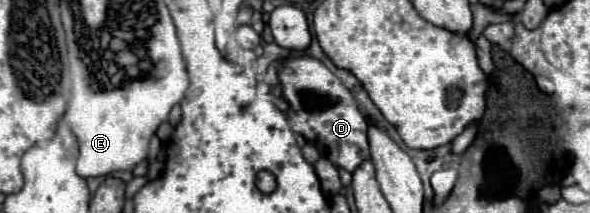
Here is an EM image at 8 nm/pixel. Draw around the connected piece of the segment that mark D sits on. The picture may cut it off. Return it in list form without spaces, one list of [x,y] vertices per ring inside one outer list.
[[[302,55],[280,61],[278,77],[284,87],[284,99],[290,103],[286,115],[292,131],[302,133],[336,167],[344,167],[350,173],[364,159],[370,159],[368,123],[358,111],[352,93],[340,83],[340,79],[334,73],[330,73],[318,59]]]

